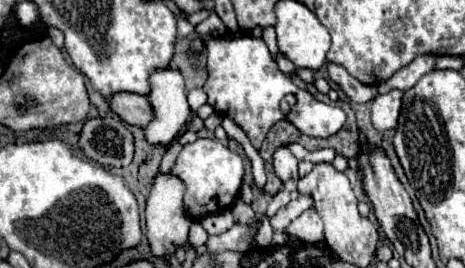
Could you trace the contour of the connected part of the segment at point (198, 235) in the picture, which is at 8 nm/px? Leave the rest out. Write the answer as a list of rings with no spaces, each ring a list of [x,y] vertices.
[[[194,223],[192,225],[192,229],[190,229],[190,245],[192,247],[200,247],[200,245],[204,245],[206,243],[206,239],[208,239],[208,233],[198,225],[198,223]]]

